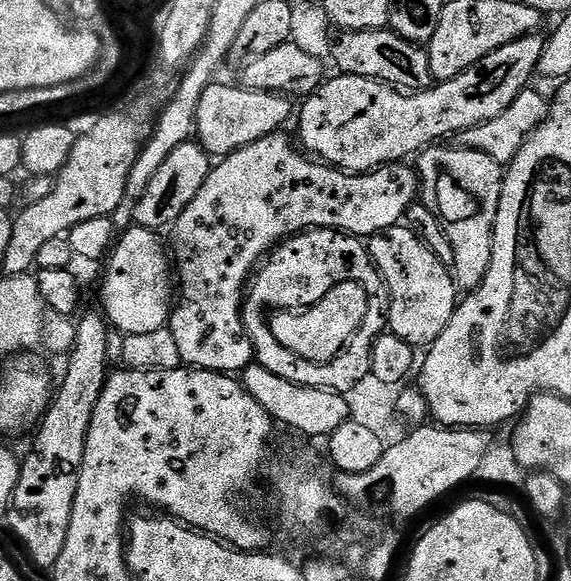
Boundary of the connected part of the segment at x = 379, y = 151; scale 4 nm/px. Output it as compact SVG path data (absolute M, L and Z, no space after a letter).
M541 33L524 35L522 39L495 49L495 53L483 57L475 65L471 65L471 69L459 73L454 79L440 80L426 91L406 93L388 83L378 83L375 79L334 74L334 79L326 78L321 86L300 104L300 146L320 162L354 173L374 171L377 167L385 167L389 163L408 160L408 155L416 156L438 141L448 140L445 139L448 135L460 136L462 131L475 125L483 125L483 121L491 121L491 117L499 117L499 113L510 107L515 97L519 97L519 93L530 86L529 78L533 71L535 75L541 66L545 41L546 36Z

